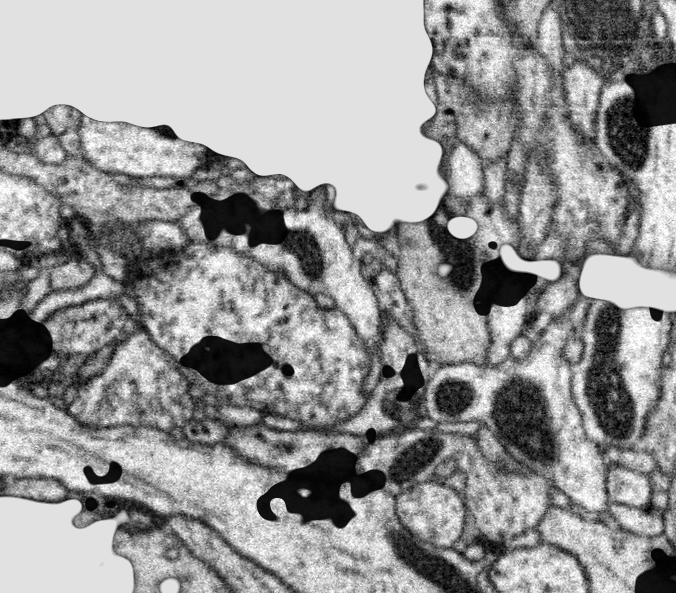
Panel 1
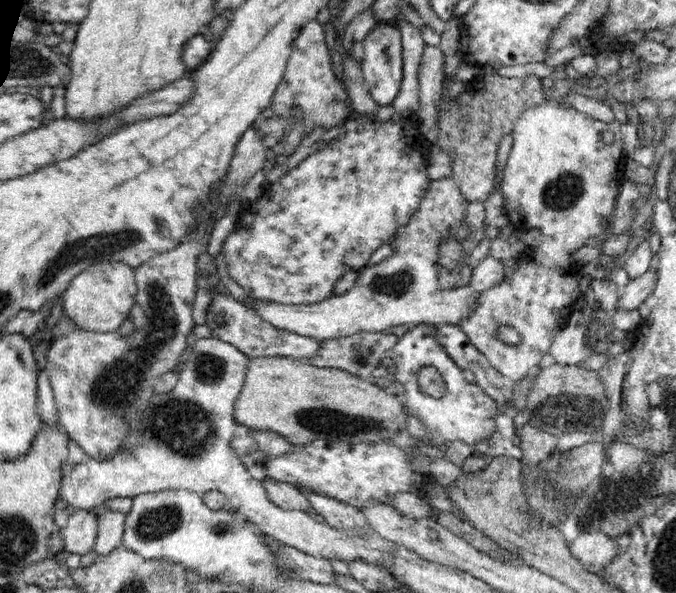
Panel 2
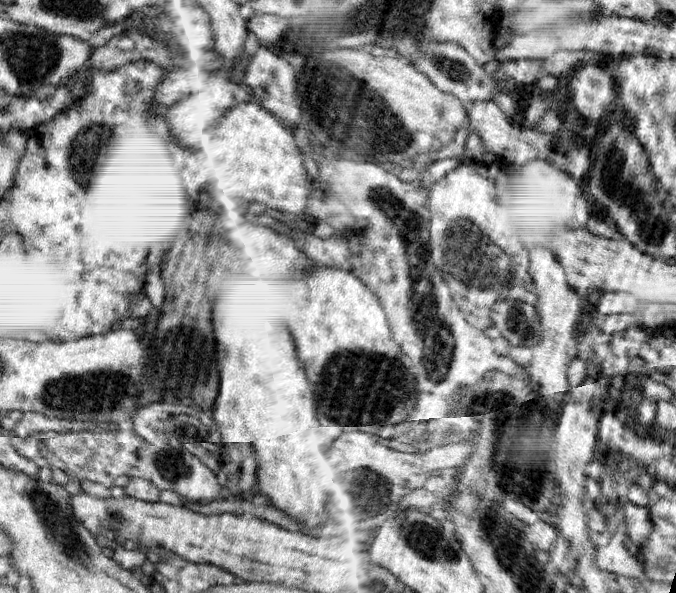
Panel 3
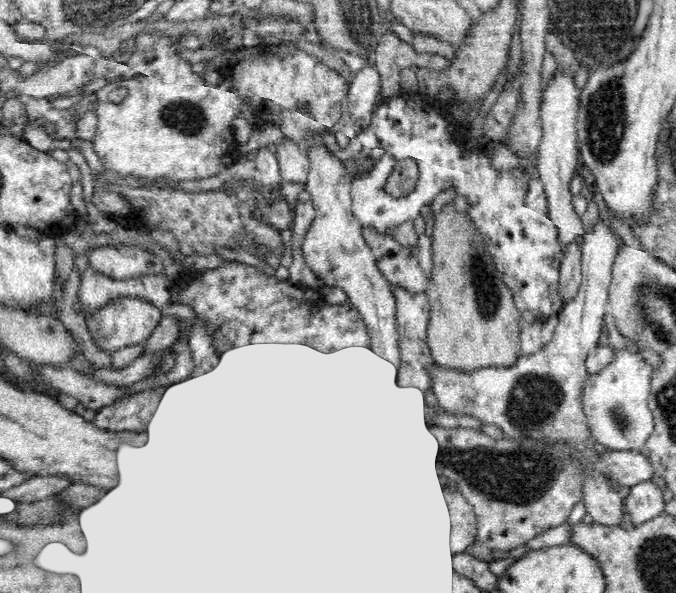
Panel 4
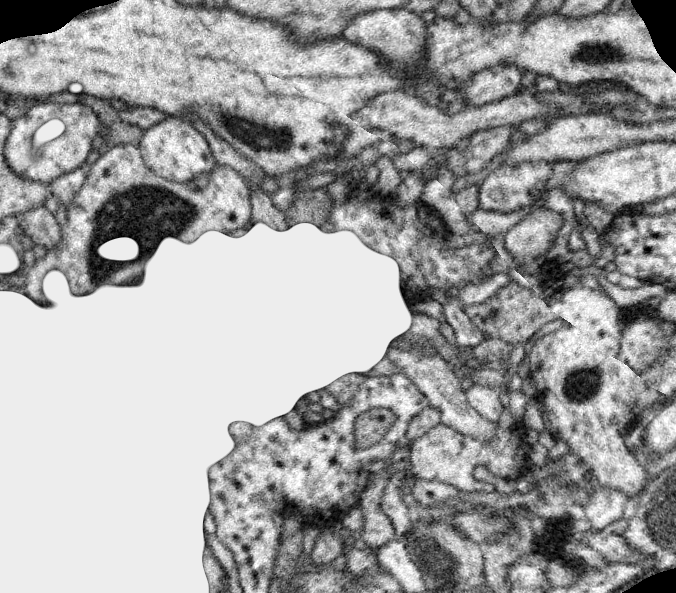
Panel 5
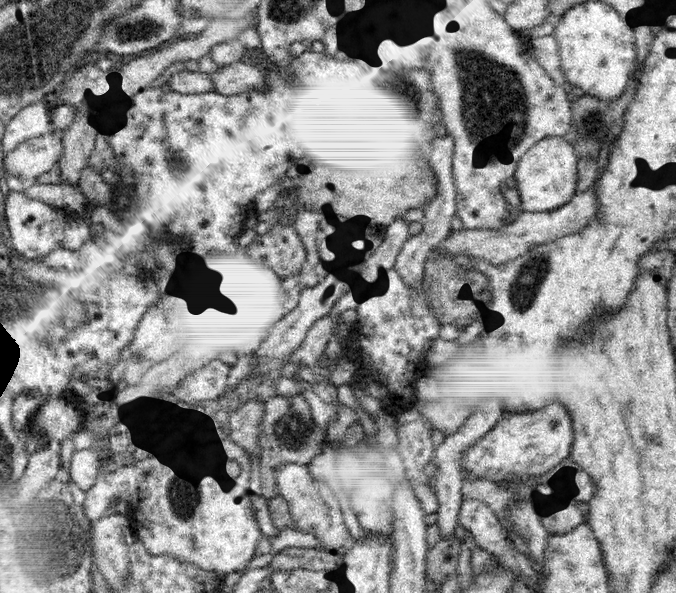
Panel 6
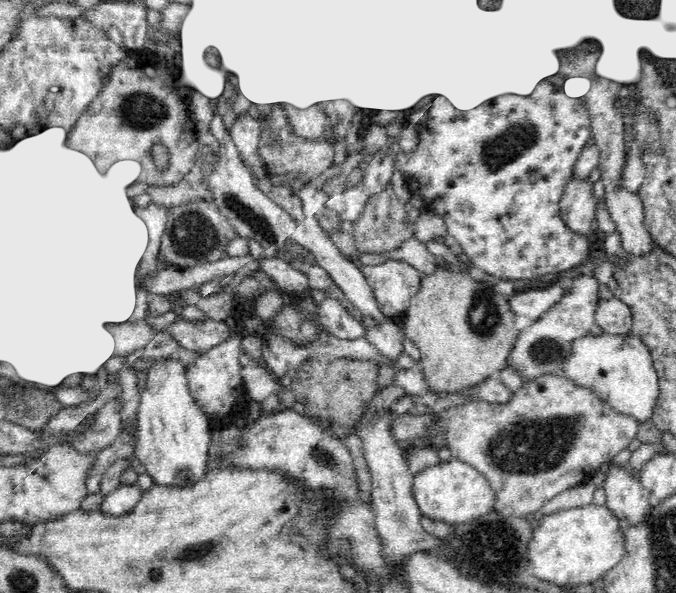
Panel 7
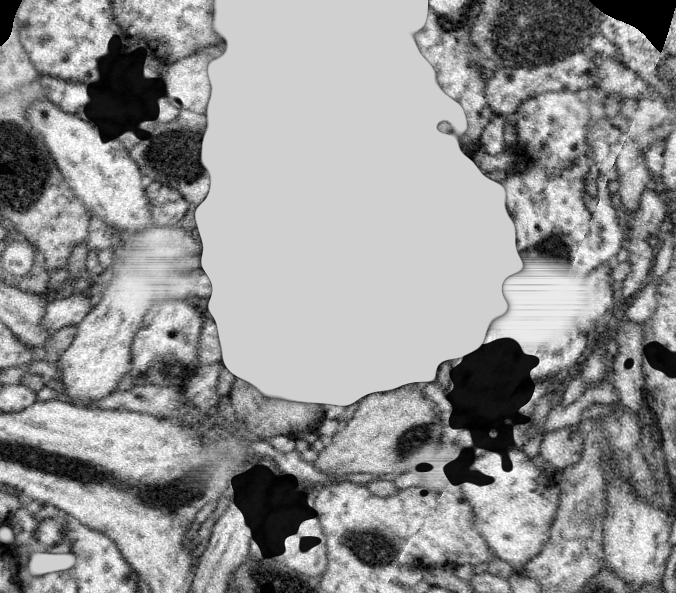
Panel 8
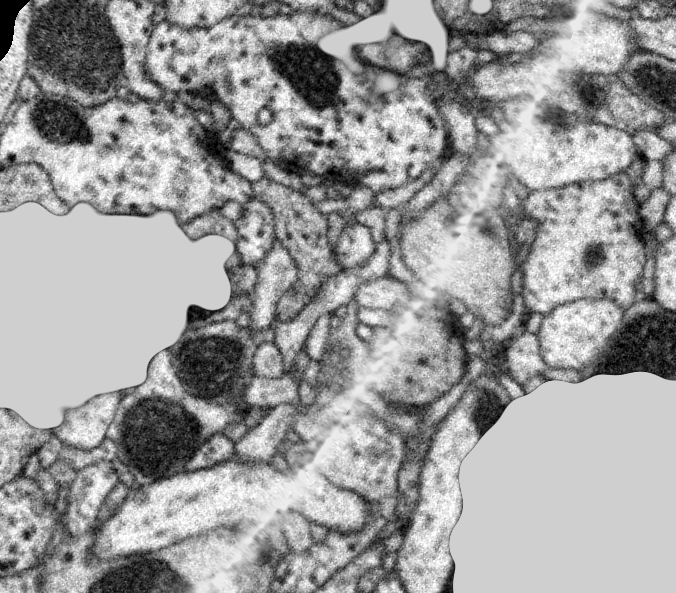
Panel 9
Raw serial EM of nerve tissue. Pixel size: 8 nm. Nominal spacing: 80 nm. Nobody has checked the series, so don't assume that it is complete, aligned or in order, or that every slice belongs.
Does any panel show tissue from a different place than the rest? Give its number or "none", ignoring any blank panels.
3

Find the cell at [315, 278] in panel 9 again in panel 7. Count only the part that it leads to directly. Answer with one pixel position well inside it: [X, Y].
[385, 226]

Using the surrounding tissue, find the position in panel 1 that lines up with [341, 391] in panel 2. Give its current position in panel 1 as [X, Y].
[421, 270]

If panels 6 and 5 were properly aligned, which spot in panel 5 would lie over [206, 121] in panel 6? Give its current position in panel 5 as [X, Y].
[224, 483]

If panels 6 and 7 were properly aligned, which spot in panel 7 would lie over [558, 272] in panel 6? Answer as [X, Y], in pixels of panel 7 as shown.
[342, 496]

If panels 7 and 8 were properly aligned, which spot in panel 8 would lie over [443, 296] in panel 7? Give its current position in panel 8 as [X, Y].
[404, 401]

